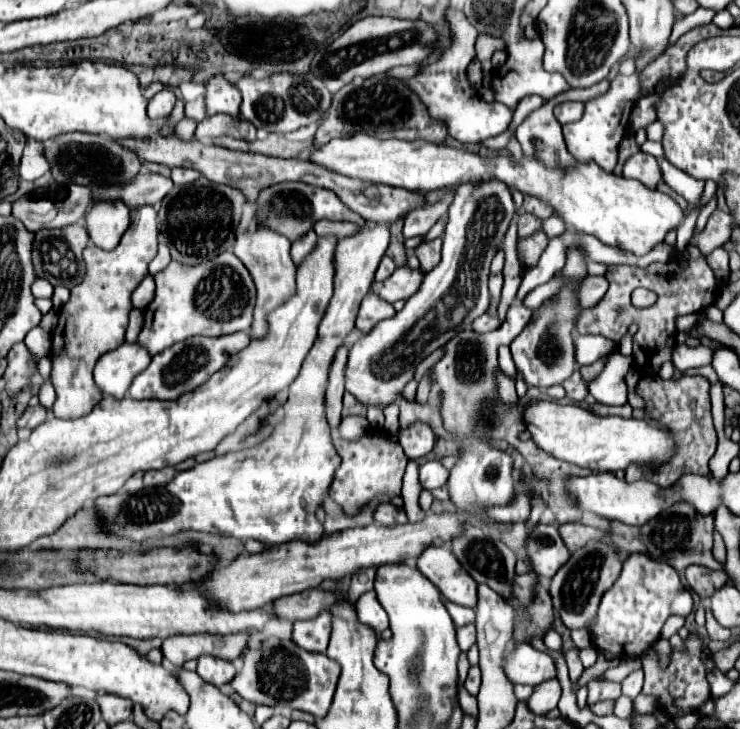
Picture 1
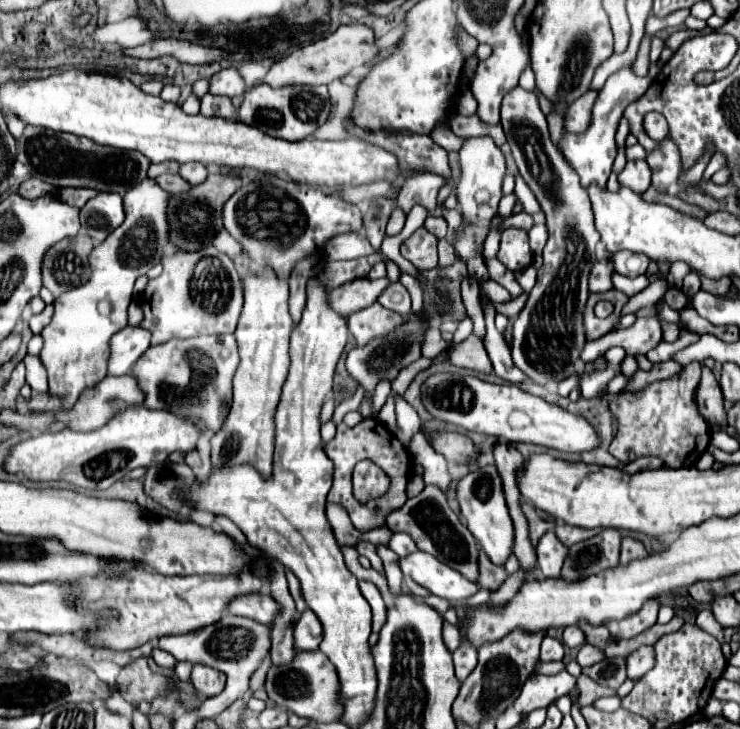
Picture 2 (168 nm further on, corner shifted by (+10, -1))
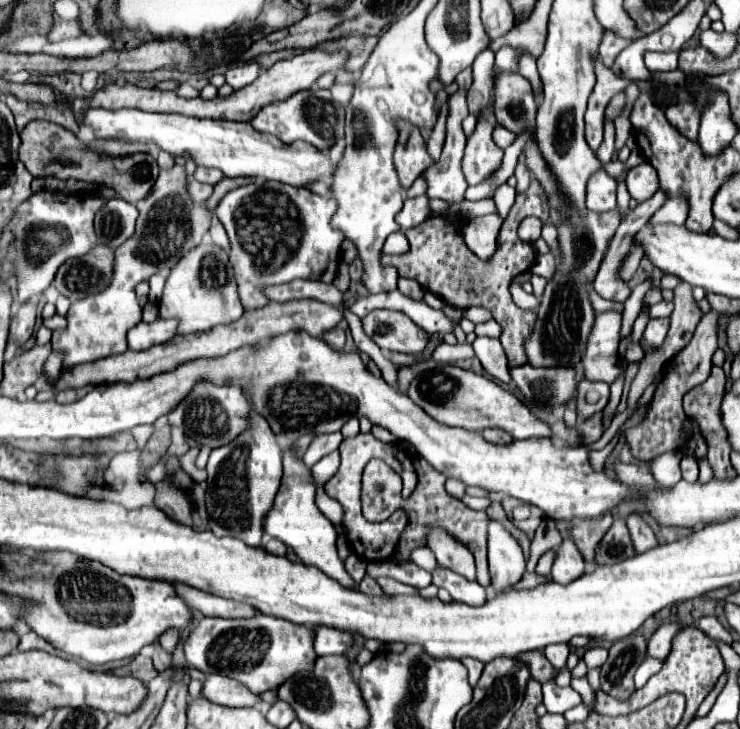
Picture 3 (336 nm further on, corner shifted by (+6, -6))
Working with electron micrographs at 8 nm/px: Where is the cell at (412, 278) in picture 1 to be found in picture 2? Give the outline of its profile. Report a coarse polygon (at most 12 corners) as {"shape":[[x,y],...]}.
{"shape":[[355,279],[327,293],[349,317],[377,301],[389,279]]}

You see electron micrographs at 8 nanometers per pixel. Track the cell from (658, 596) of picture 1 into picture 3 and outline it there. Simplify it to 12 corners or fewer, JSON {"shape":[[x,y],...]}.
{"shape":[[643,516],[627,518],[635,554],[657,546]]}

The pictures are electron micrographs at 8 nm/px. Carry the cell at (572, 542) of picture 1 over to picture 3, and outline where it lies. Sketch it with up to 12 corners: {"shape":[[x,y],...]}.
{"shape":[[613,516],[577,522],[571,538],[585,562],[613,524]]}

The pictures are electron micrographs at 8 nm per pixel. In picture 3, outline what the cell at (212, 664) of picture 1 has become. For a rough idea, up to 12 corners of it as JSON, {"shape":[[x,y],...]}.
{"shape":[[209,674],[201,692],[229,708],[255,706],[259,698],[243,684]]}

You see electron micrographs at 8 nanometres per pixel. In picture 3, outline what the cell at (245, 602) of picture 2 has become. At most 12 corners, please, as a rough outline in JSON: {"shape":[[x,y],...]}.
{"shape":[[175,584],[177,594],[203,616],[249,618],[257,608]]}

